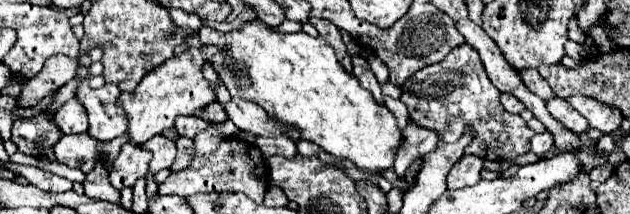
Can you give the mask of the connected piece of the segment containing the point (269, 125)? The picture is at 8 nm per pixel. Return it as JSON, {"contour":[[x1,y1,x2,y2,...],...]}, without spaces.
{"contour":[[232,98,230,102,224,104,224,110,226,110,228,118,244,132,250,132,256,136,270,136,270,138,276,138,278,134,288,132,294,142,300,140,296,130,290,130,288,126,278,126,278,122,270,120,268,114,254,102,248,102,242,98]]}

